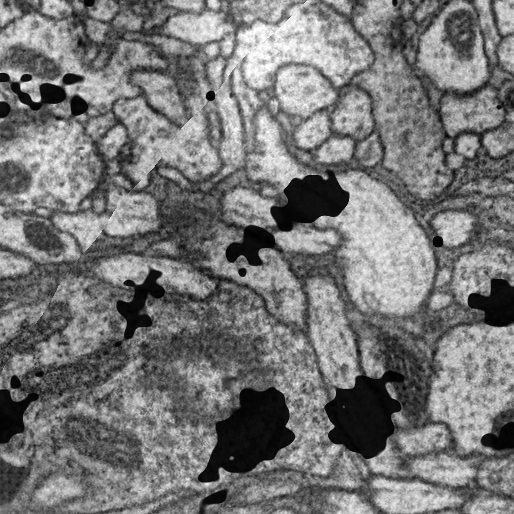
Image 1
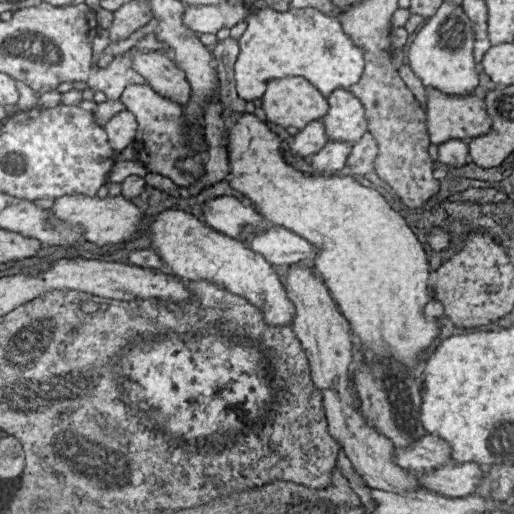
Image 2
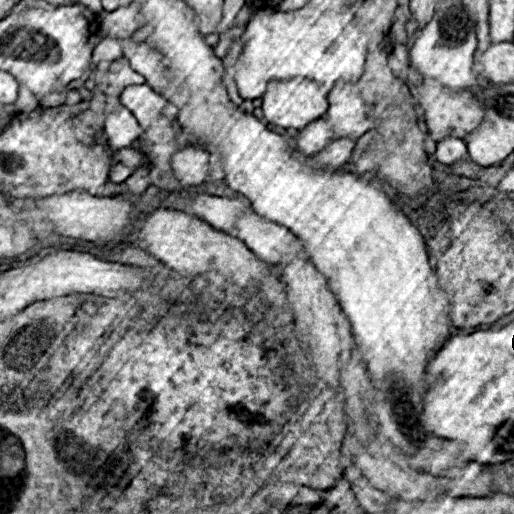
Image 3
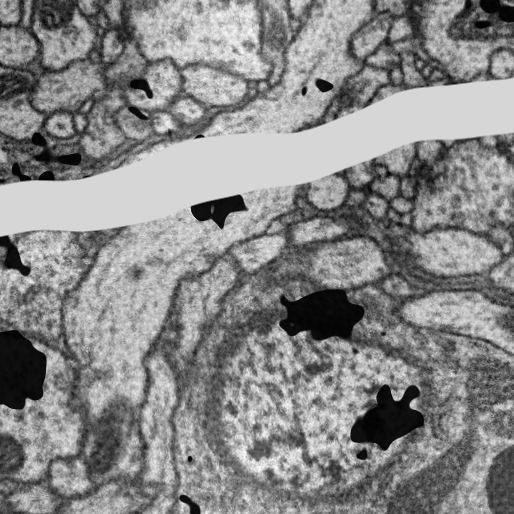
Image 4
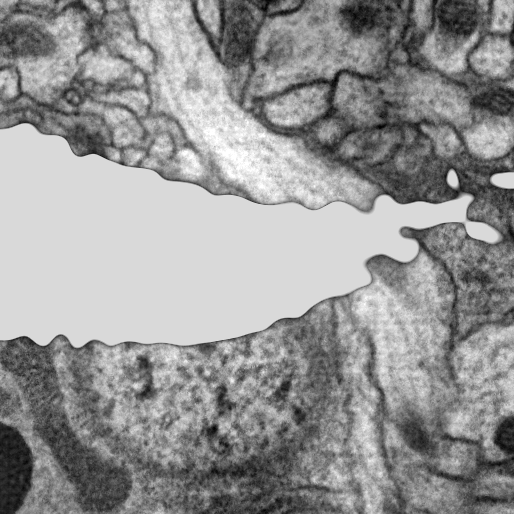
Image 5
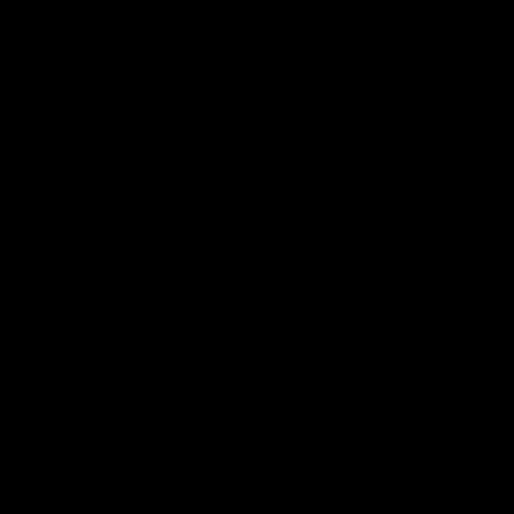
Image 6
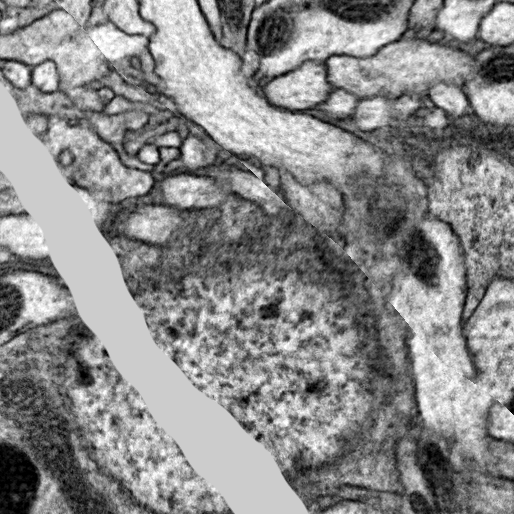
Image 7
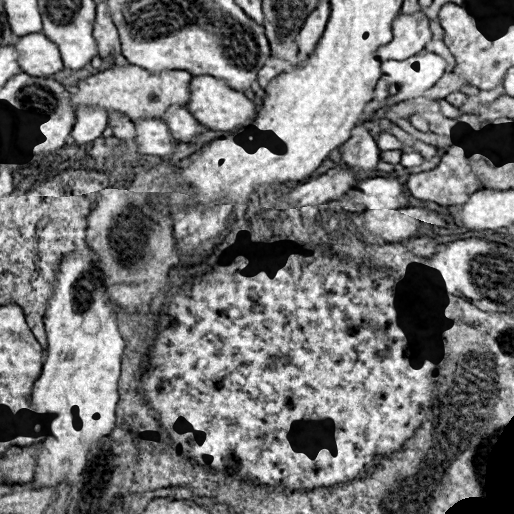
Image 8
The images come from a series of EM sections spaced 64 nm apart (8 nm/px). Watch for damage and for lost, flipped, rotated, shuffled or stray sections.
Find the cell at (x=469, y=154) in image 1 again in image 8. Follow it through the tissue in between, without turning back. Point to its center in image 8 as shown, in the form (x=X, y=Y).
(x=90, y=122)

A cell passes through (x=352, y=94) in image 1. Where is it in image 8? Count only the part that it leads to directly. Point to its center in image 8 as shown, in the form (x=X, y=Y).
(x=129, y=90)

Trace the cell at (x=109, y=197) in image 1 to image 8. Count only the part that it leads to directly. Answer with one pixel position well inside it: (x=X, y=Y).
(x=360, y=150)

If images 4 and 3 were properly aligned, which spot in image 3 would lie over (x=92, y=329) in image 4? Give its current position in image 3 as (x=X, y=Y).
(x=423, y=322)

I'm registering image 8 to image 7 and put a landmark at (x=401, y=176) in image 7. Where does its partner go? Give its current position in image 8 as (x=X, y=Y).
(x=113, y=206)

